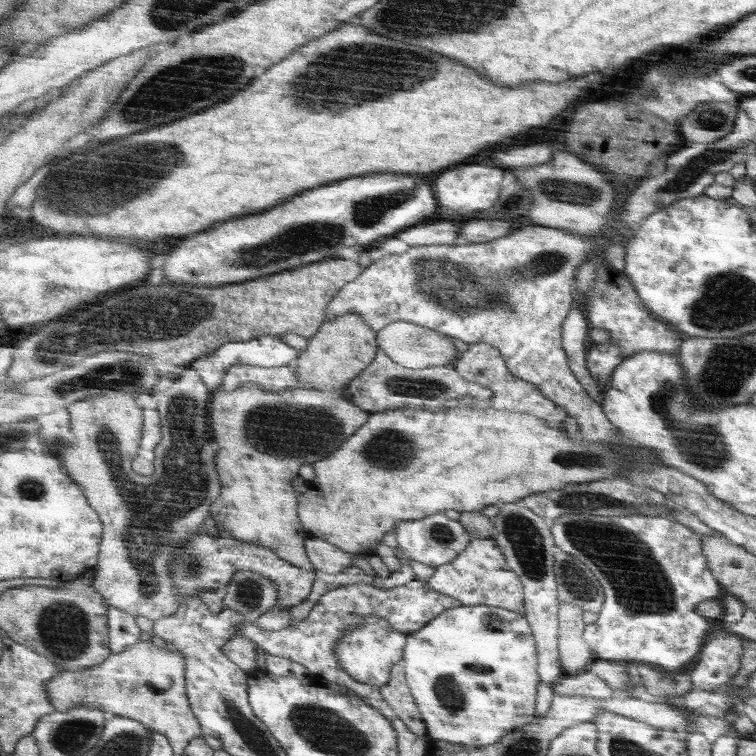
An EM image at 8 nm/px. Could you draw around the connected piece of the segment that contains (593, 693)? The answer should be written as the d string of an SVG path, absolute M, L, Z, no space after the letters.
M584 671L578 675L563 675L550 686L553 694L560 694L560 696L609 699L614 695L613 689L606 684L606 680L598 678L598 674L592 671Z

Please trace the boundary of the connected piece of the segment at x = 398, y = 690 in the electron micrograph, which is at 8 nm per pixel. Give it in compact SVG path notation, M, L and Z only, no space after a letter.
M398 662L390 672L389 683L380 687L380 694L412 734L428 735L428 729L418 712L416 701L410 696L411 688L408 685L404 665Z

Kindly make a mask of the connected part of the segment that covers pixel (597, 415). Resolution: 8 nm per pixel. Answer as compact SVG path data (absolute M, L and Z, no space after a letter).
M542 225L514 227L506 236L479 243L454 245L418 245L409 247L402 254L390 254L373 262L352 283L342 287L338 294L327 303L322 323L352 312L374 333L389 327L390 323L408 322L430 328L448 337L468 344L487 343L500 350L505 357L507 368L513 376L530 381L548 399L562 405L567 416L576 419L577 431L587 442L603 442L615 446L619 440L618 429L614 426L601 405L594 402L588 391L578 382L567 364L567 354L562 349L562 326L570 313L572 282L576 266L588 261L588 256L602 244L596 236L582 236Z

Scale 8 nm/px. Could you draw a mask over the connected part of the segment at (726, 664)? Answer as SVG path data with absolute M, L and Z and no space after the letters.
M722 620L716 621L708 642L702 646L695 668L689 674L693 688L716 690L725 685L740 667L744 638L730 634Z

